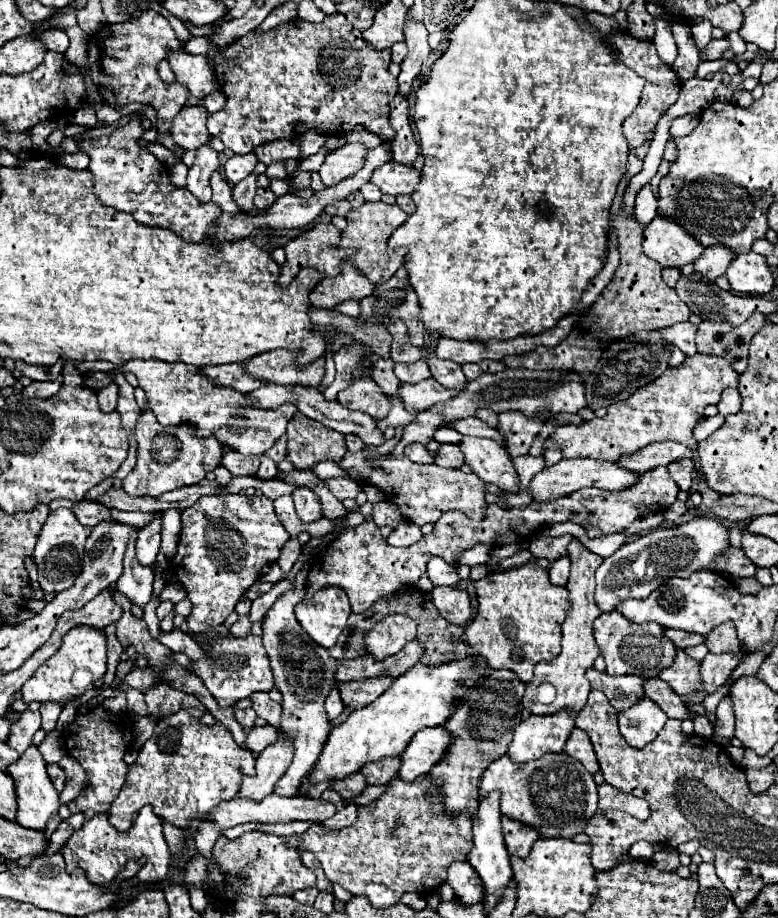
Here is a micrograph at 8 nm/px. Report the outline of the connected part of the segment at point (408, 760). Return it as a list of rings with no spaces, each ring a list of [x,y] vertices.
[[[443,726],[419,730],[401,754],[403,764],[397,776],[411,782],[421,774],[431,772],[431,768],[443,758],[443,752],[447,752],[447,744],[451,744],[451,734]]]

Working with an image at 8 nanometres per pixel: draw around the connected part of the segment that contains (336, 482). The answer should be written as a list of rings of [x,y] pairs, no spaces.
[[[329,478],[329,480],[323,480],[323,484],[329,488],[329,492],[337,500],[355,498],[361,492],[361,484],[355,482],[355,480],[351,480],[351,478]]]

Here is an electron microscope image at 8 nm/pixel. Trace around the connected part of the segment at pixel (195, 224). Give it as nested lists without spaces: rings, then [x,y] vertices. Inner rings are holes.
[[[143,110],[133,114],[131,120],[125,126],[117,128],[111,136],[77,140],[79,150],[85,152],[91,160],[87,170],[93,174],[93,192],[103,206],[127,212],[139,224],[169,228],[187,242],[202,242],[210,229],[214,232],[217,230],[214,220],[219,210],[215,204],[199,204],[191,196],[191,192],[187,192],[187,188],[173,188],[173,184],[169,182],[167,166],[161,164],[147,148],[137,144],[145,132],[139,114],[143,114]],[[183,220],[187,220],[185,230]]]

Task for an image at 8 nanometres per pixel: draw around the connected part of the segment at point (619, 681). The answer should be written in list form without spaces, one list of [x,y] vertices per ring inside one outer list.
[[[590,668],[586,672],[586,677],[592,689],[601,690],[615,704],[617,712],[623,712],[623,710],[631,708],[633,702],[637,702],[639,698],[645,696],[641,676],[611,678],[606,671],[597,671]]]

